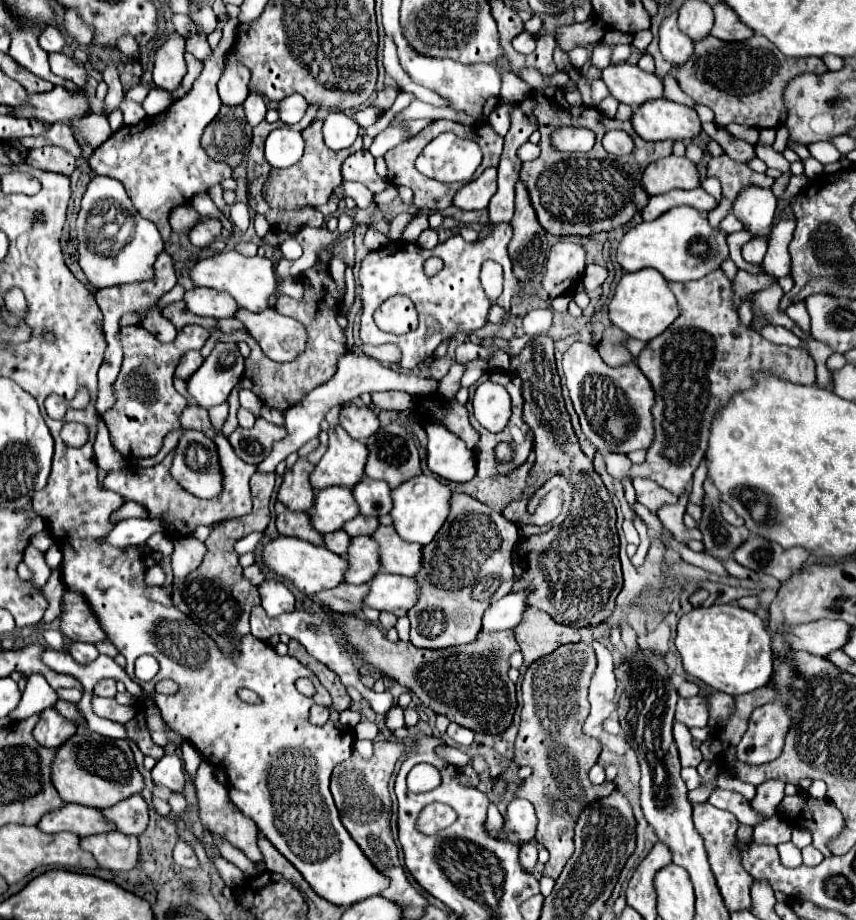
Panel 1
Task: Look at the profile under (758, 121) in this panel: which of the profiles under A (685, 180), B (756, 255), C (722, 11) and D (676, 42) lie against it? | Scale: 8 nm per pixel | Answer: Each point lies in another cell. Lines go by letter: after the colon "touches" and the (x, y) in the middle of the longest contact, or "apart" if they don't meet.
A: apart
B: apart
C: touches (730, 41)
D: touches (688, 58)

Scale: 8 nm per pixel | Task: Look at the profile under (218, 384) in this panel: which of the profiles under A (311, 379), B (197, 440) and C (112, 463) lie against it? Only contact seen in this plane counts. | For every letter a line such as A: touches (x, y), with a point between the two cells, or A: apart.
A: touches (242, 372)
B: apart
C: apart

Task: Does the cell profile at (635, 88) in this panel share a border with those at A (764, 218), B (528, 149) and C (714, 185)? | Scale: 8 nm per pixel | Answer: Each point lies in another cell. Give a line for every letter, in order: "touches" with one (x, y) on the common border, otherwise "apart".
A: apart
B: apart
C: apart

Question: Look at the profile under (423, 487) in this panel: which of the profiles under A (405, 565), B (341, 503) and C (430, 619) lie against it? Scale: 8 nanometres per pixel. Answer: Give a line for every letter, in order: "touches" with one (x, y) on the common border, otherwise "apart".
A: touches (404, 538)
B: apart
C: touches (443, 523)

